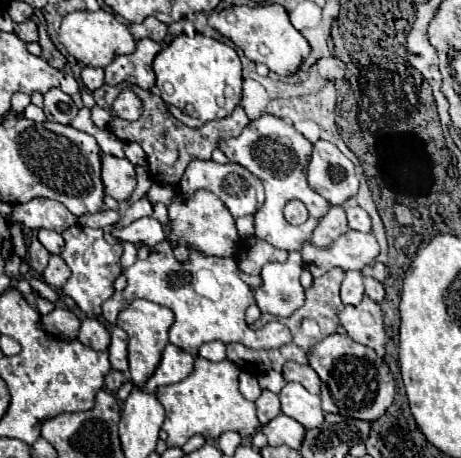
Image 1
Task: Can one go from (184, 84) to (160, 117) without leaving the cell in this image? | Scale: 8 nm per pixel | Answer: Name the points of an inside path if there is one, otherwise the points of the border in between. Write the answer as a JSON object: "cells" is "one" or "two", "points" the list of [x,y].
{"cells":"two","points":[[155,90],[164,99],[169,111],[178,120],[191,127],[198,127],[206,122],[221,120],[230,114]]}

